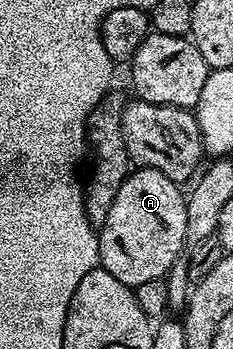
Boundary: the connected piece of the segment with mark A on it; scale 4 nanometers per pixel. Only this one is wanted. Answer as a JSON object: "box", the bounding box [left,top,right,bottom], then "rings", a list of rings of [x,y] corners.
{"box":[98,167,188,288],"rings":[[[140,167],[133,170],[127,181],[118,189],[112,204],[103,212],[104,224],[99,224],[98,238],[100,241],[99,266],[109,271],[122,285],[136,288],[146,281],[164,279],[174,265],[176,259],[181,258],[186,251],[188,230],[186,229],[186,198],[185,192],[180,192],[181,184],[177,180],[158,173],[158,169]]]}

